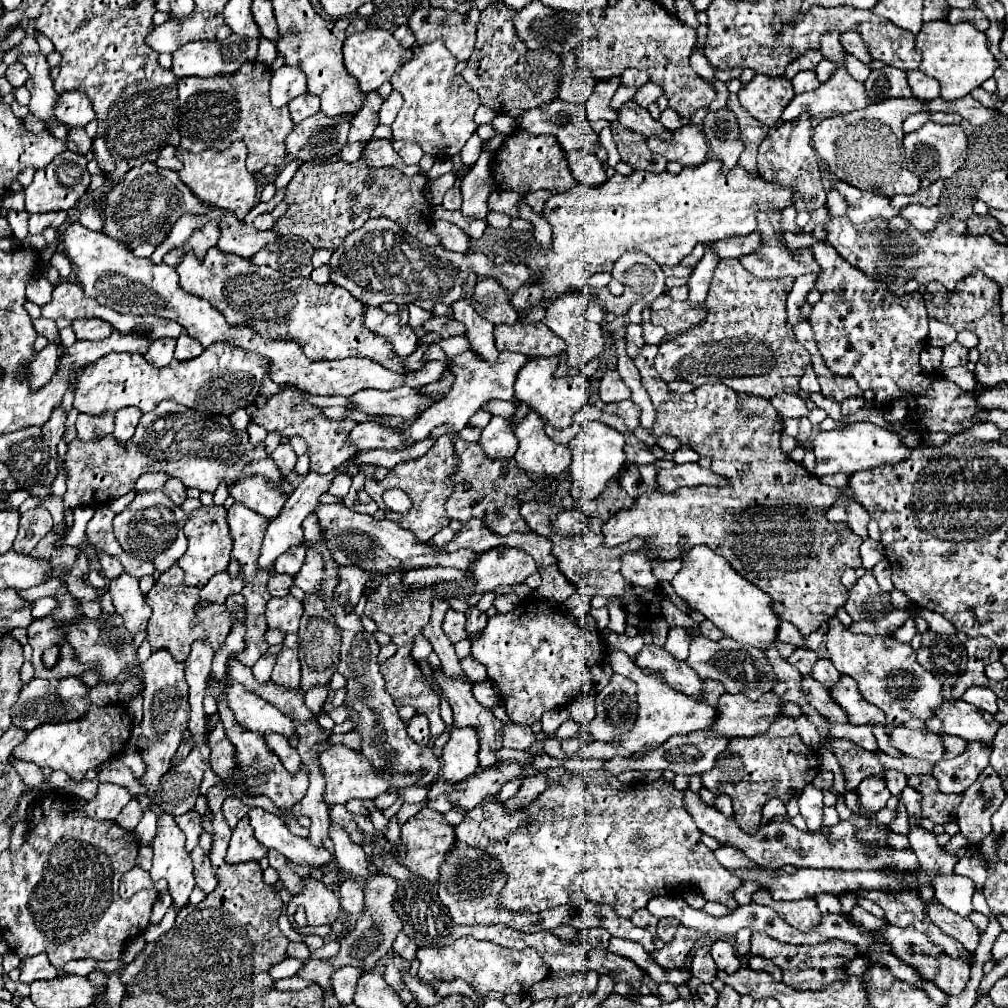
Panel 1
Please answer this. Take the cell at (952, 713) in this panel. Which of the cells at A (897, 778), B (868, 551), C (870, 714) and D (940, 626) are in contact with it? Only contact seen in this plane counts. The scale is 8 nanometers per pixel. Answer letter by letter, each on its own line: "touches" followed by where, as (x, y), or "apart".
A: apart
B: apart
C: apart
D: apart

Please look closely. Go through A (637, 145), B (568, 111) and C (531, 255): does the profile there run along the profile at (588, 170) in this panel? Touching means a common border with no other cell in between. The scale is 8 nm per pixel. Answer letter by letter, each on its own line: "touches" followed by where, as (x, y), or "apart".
A: apart
B: touches (581, 148)
C: touches (597, 184)

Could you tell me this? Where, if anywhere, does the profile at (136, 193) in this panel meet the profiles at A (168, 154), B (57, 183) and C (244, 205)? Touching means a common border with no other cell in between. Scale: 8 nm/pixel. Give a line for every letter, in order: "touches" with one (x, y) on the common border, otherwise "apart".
A: touches (165, 168)
B: apart
C: touches (194, 193)

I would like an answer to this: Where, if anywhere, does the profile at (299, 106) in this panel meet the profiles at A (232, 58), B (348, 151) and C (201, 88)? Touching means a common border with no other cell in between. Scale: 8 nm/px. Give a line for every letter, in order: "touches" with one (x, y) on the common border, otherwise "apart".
A: apart
B: apart
C: touches (290, 115)

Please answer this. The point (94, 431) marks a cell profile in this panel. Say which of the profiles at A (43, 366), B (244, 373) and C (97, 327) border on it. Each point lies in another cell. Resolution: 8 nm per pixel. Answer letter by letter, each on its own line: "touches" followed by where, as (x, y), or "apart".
A: apart
B: touches (98, 413)
C: apart

